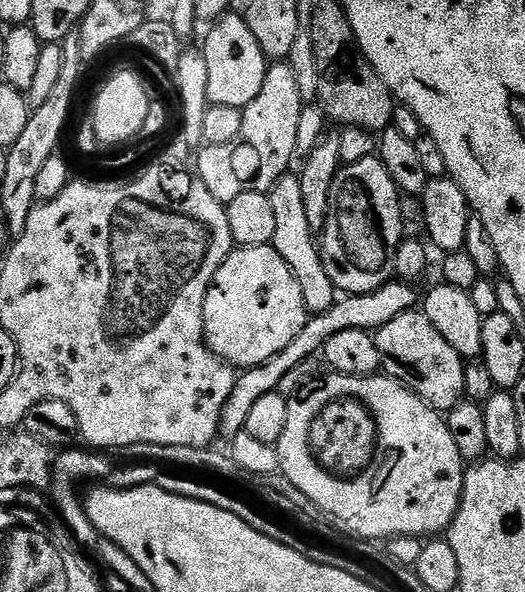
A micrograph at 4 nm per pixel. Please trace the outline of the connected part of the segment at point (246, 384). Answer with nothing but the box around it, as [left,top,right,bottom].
[220,280,421,438]

